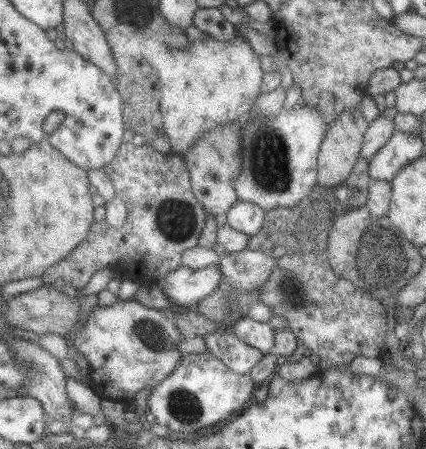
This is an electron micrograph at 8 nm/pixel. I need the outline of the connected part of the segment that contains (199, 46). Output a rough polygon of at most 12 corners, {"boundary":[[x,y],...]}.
{"boundary":[[241,36],[149,43],[173,153],[247,116],[259,55]]}

